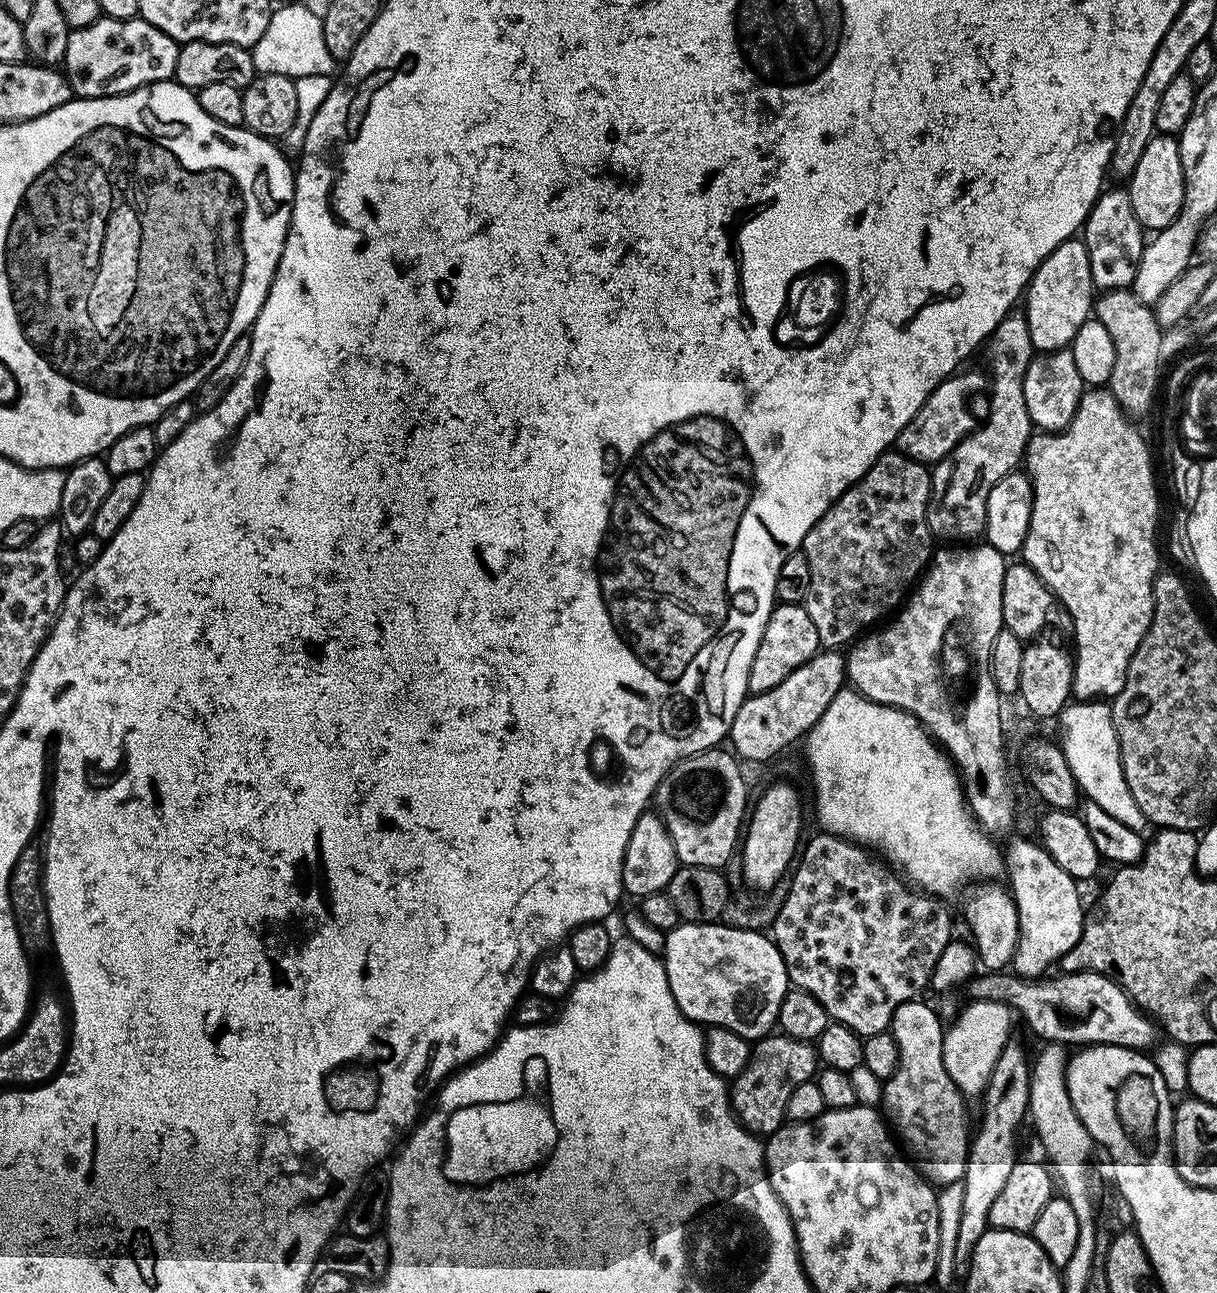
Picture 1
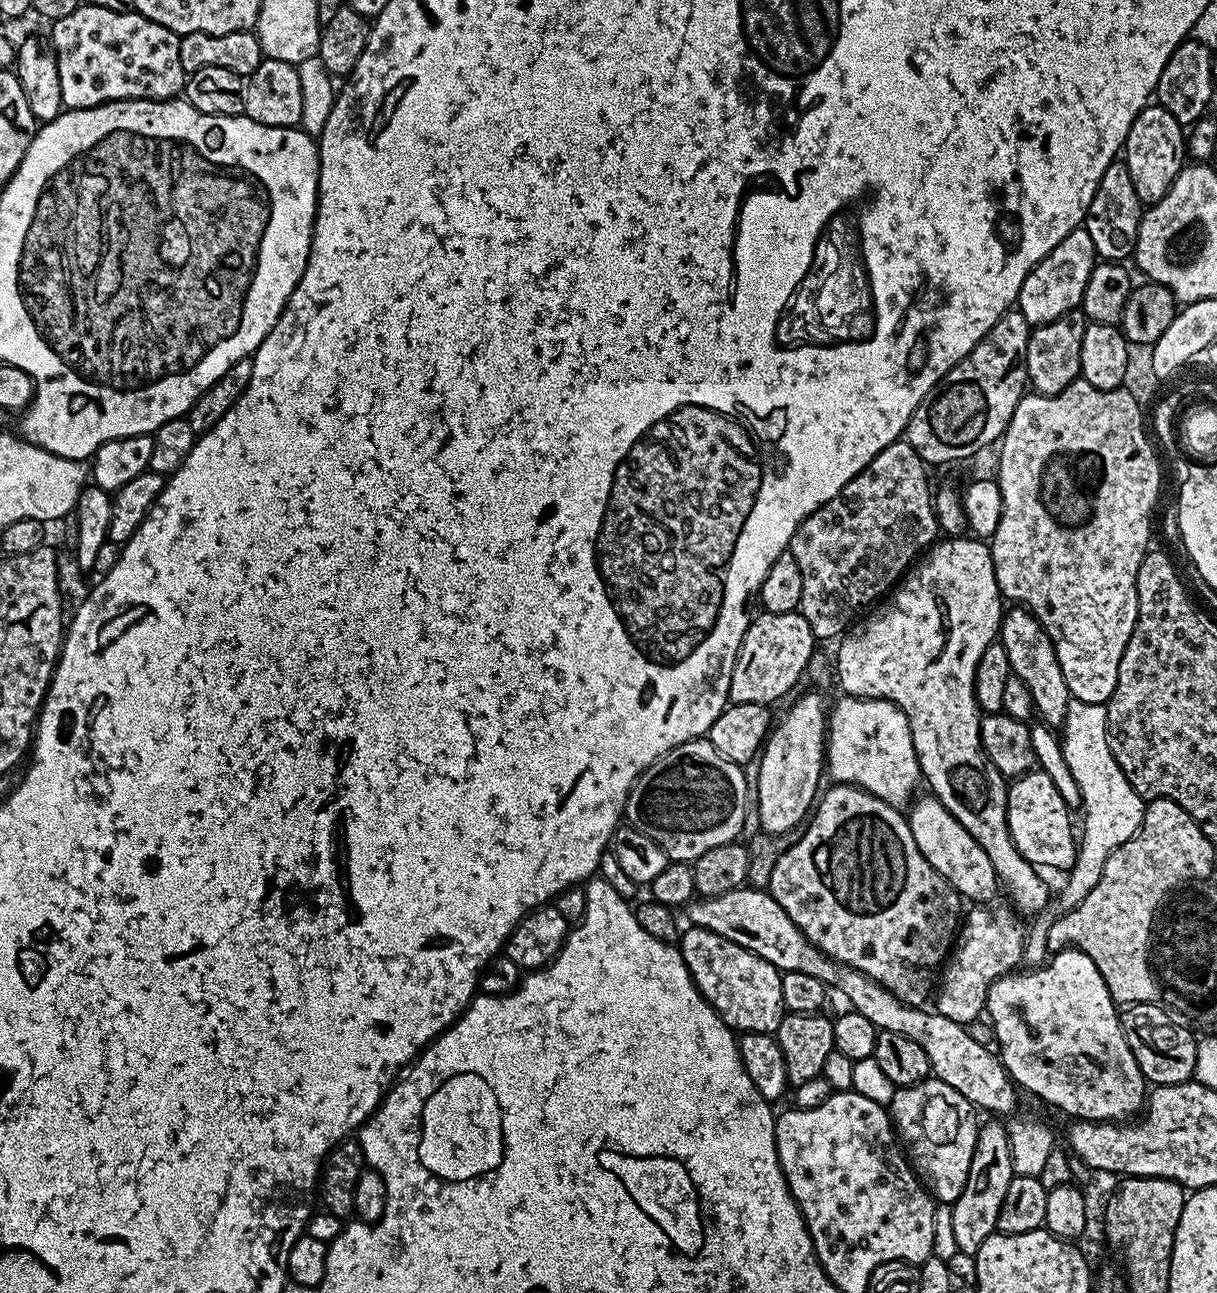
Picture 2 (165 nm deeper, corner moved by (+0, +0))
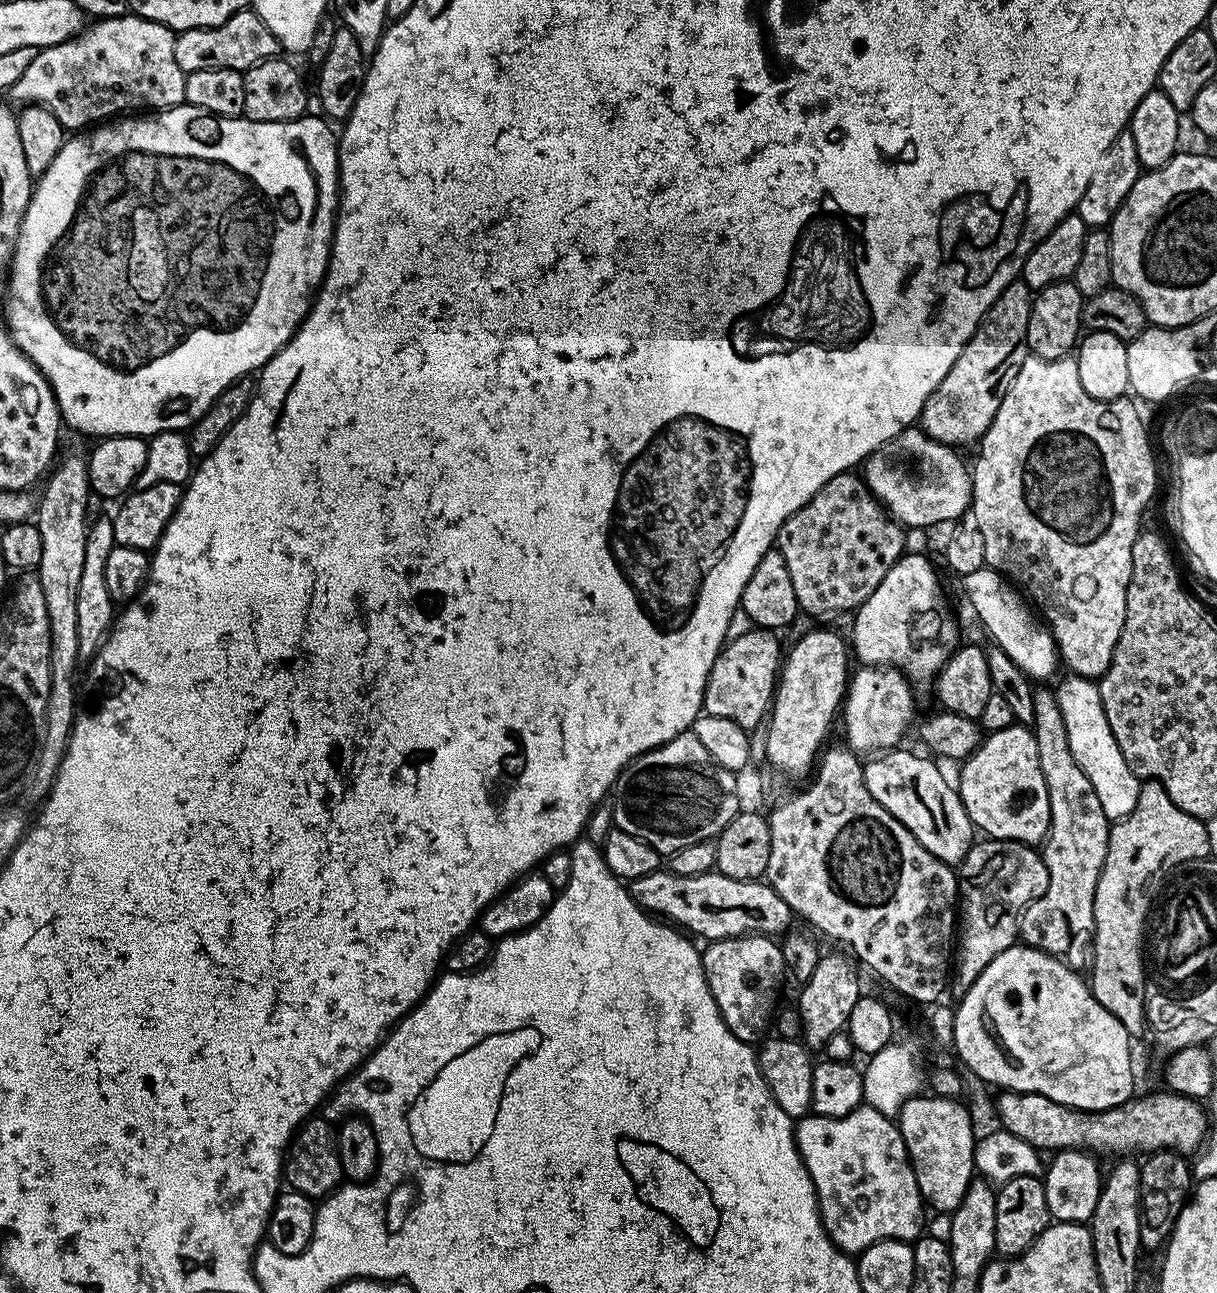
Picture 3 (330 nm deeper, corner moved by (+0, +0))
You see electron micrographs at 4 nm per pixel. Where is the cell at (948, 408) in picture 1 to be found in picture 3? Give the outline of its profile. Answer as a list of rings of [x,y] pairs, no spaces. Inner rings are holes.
[[[1023,279],[1013,280],[1002,294],[986,310],[981,318],[976,332],[966,342],[962,354],[954,362],[952,369],[938,382],[938,386],[930,394],[930,398],[924,403],[924,409],[920,412],[919,427],[923,428],[929,440],[937,440],[943,444],[961,446],[960,444],[975,445],[986,434],[990,422],[994,420],[994,414],[998,414],[998,406],[1002,406],[1002,398],[1006,390],[1010,390],[1010,382],[1018,374],[1022,362],[1030,354],[1028,351],[1028,327],[1030,326],[1030,314],[1032,313],[1033,289],[1024,283]]]

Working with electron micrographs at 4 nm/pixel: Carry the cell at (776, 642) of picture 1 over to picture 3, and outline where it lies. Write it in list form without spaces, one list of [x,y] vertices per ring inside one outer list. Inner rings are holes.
[[[751,630],[744,632],[741,636],[733,635],[725,643],[721,653],[716,657],[714,666],[708,675],[708,681],[704,687],[704,706],[703,711],[709,716],[718,718],[730,718],[730,722],[738,722],[738,726],[749,730],[765,723],[769,715],[774,699],[776,685],[778,683],[778,673],[782,667],[782,648],[775,640],[773,633],[768,630]]]

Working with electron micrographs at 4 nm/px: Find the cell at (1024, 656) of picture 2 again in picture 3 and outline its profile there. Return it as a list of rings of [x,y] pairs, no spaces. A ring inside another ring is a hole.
[[[1051,687],[1034,691],[1034,718],[1030,725],[1038,742],[1038,766],[1050,798],[1052,820],[1042,844],[1042,857],[1049,870],[1049,885],[1037,901],[1020,914],[1019,939],[1029,948],[1063,958],[1069,965],[1085,963],[1094,943],[1094,894],[1106,862],[1110,821],[1098,802],[1097,791],[1070,750],[1062,710]]]

